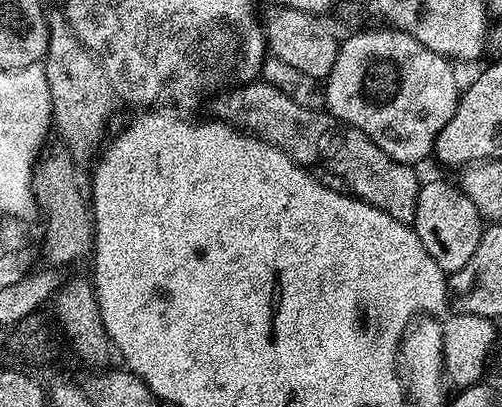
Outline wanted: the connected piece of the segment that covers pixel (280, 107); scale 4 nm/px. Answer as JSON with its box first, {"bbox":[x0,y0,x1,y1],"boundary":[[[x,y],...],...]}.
{"bbox":[213,80,420,223],"boundary":[[[261,80],[243,82],[229,92],[219,93],[213,102],[215,119],[229,122],[253,137],[263,138],[268,144],[280,148],[280,152],[287,154],[299,166],[307,168],[323,166],[344,180],[353,197],[359,198],[361,202],[367,202],[372,208],[380,208],[380,212],[392,216],[392,220],[413,223],[416,216],[416,196],[420,185],[420,177],[418,178],[417,172],[414,171],[417,169],[411,163],[396,160],[393,154],[384,152],[384,148],[380,148],[356,127],[348,125],[347,122],[341,122],[329,112],[300,108],[300,104],[296,104],[296,100],[288,100],[288,96],[280,92],[280,88]]]}

